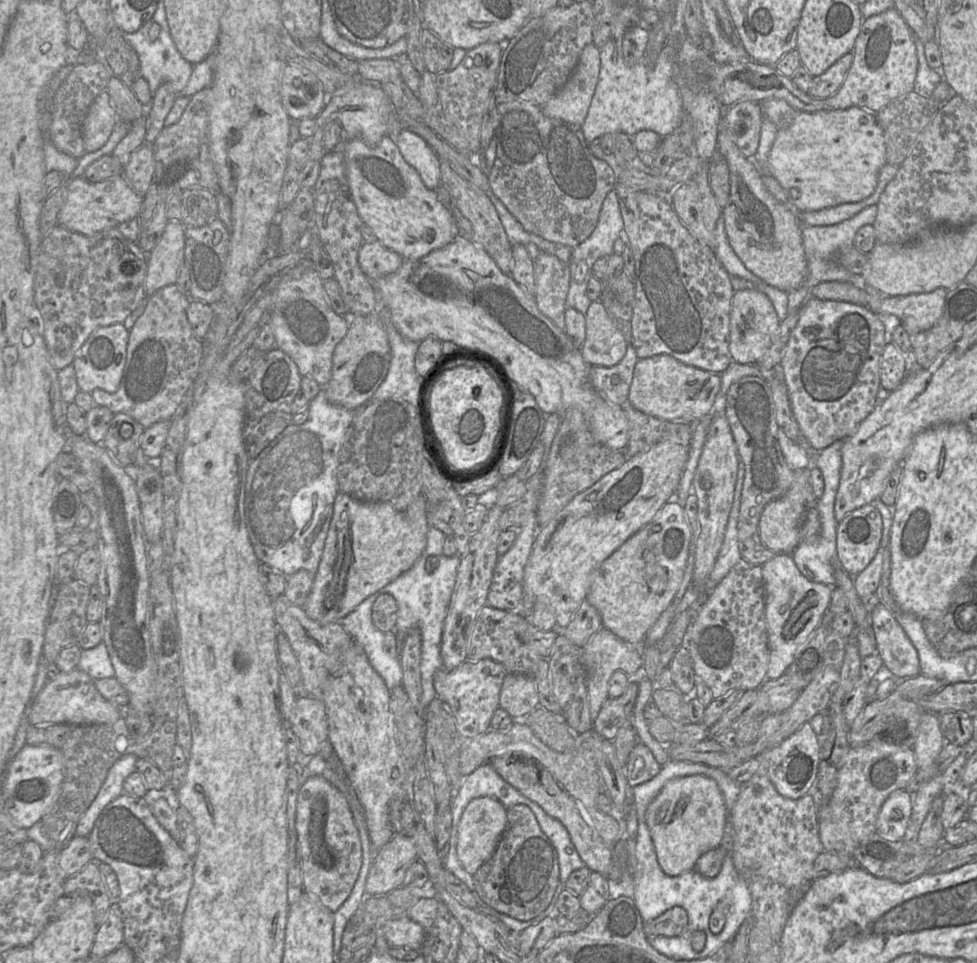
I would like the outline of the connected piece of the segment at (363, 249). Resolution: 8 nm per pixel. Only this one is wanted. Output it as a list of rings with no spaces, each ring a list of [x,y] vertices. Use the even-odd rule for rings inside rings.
[[[376,240],[373,243],[362,244],[358,253],[358,262],[367,278],[375,282],[398,271],[404,259]]]

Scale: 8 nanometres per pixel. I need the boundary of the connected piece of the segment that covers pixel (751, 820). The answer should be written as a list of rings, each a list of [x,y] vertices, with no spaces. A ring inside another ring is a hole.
[[[755,773],[748,781],[740,784],[737,800],[729,812],[728,820],[733,829],[732,860],[750,890],[751,916],[766,923],[776,943],[782,936],[792,910],[813,883],[813,863],[824,850],[819,838],[818,810],[811,794],[807,793],[798,799],[783,797],[765,773]]]

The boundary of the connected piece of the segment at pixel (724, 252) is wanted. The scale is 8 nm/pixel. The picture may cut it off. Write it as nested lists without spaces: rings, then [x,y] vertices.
[[[722,216],[719,217],[719,219],[716,222],[715,230],[714,230],[714,239],[715,239],[715,247],[713,248],[714,254],[719,260],[719,262],[723,265],[723,267],[726,269],[728,274],[730,276],[739,277],[742,279],[746,279],[754,283],[755,285],[762,283],[764,285],[769,286],[765,282],[763,282],[759,277],[754,275],[752,272],[750,272],[743,262],[740,260],[740,258],[736,255],[736,253],[733,251],[731,246],[729,245],[729,241],[727,238],[727,234],[725,231],[725,225],[724,225],[724,219]]]

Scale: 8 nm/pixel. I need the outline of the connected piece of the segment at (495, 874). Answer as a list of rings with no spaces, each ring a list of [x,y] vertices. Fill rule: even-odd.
[[[517,804],[507,810],[506,826],[497,848],[473,880],[484,903],[516,920],[532,920],[548,907],[560,883],[558,854],[528,806]]]

